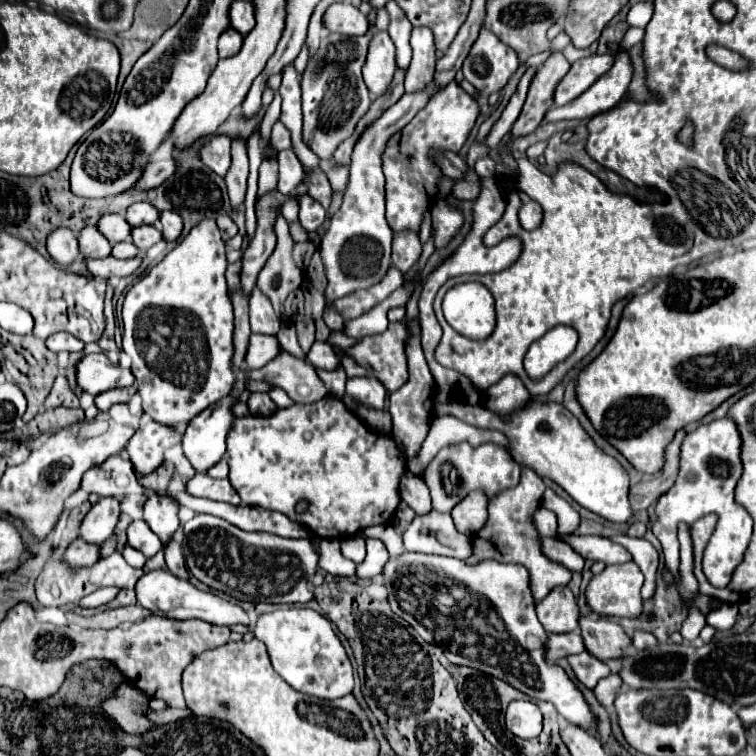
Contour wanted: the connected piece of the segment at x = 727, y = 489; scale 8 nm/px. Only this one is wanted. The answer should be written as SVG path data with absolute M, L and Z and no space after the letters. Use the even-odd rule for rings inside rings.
M725 417L701 425L699 429L687 433L681 445L681 471L675 485L659 499L657 503L657 521L653 523L653 533L663 545L663 555L667 569L679 585L679 543L677 543L677 525L679 521L695 523L699 517L717 513L719 519L713 537L709 539L703 553L703 573L715 587L727 587L733 571L749 545L753 532L753 519L744 507L733 499L733 489L743 473L741 463L741 435L733 419ZM727 541L727 543L725 543Z

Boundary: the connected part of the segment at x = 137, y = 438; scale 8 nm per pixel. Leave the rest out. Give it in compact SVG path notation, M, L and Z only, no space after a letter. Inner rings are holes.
M145 419L131 437L131 441L127 443L125 451L135 465L135 471L139 475L149 475L163 463L165 449L169 449L175 443L177 437L173 435L171 429L155 425L155 421L151 419Z

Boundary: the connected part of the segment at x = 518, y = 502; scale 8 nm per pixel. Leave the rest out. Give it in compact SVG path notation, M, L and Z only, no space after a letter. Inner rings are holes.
M529 467L521 469L521 479L515 487L499 491L489 499L489 517L485 527L475 535L473 557L467 563L475 563L481 559L495 559L499 563L519 563L527 567L531 575L531 589L535 593L535 601L541 601L555 585L567 585L571 581L571 571L559 563L549 561L539 547L537 531L531 523L533 511L541 505L541 497L545 491L543 479Z

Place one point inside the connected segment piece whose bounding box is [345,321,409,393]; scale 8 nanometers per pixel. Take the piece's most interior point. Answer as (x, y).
(383, 355)

